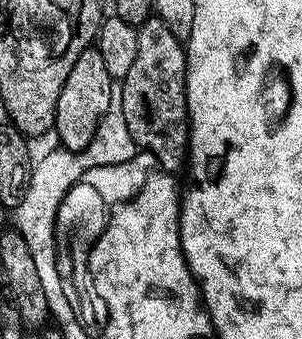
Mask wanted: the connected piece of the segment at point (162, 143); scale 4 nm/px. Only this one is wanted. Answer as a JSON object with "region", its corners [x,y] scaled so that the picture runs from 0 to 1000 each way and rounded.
{"region":[[[497,53],[454,83],[447,186],[394,248],[407,360],[470,451],[497,448],[560,513],[616,493],[626,316],[613,286],[616,133],[533,59]]]}

